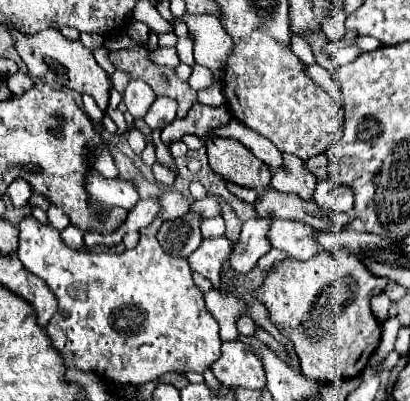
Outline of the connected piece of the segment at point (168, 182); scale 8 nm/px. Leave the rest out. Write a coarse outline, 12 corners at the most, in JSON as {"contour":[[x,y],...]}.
{"contour":[[154,164],[152,172],[160,184],[174,184],[174,172]]}

